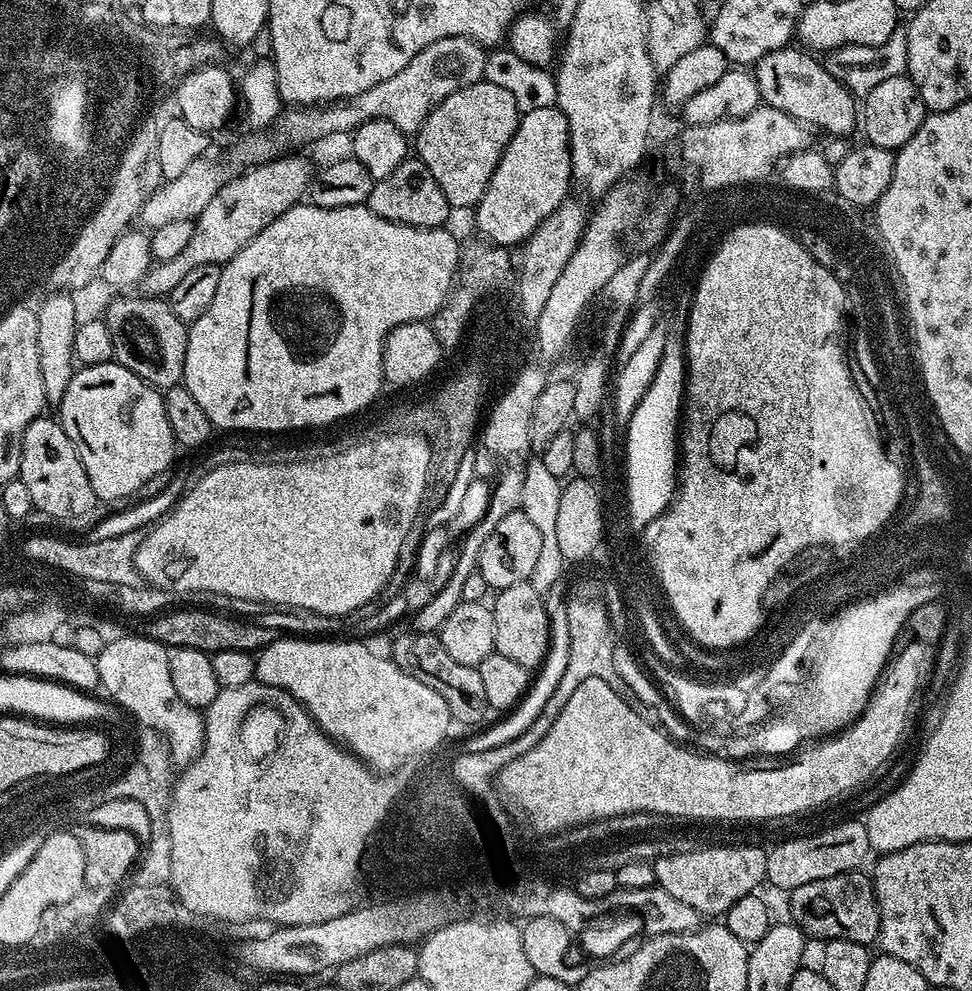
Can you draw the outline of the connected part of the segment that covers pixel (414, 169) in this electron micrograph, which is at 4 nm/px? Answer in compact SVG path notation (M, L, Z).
M419 158L404 160L398 170L386 174L386 178L375 181L366 201L366 207L374 214L395 224L405 224L415 228L442 228L449 222L450 209L442 186L434 182L434 174Z

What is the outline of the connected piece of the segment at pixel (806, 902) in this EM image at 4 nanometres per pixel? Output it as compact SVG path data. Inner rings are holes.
M867 871L843 872L834 878L822 878L818 882L806 882L806 886L791 889L788 908L792 911L791 923L797 924L805 937L817 936L820 942L829 940L849 940L869 946L880 938L880 911L876 896L872 893L872 877Z

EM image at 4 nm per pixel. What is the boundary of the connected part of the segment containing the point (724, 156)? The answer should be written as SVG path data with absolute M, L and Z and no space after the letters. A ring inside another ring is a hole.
M761 103L760 107L750 110L750 114L742 118L688 126L688 135L684 138L684 159L699 169L704 184L732 183L767 172L768 164L776 156L803 152L810 144L808 132L809 129L790 114Z

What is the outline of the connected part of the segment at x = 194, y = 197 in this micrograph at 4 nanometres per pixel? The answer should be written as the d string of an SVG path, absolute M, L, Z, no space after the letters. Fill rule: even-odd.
M256 130L245 140L240 140L228 152L228 157L224 161L208 160L209 158L201 158L190 162L190 166L182 174L178 174L178 178L173 180L165 180L148 201L142 206L138 220L145 229L155 230L166 226L168 222L178 222L179 220L195 221L197 216L202 214L202 210L206 210L206 202L210 202L210 198L214 198L214 194L218 194L218 190L222 190L222 186L227 180L234 176L239 176L241 172L253 168L255 164L264 164L268 159L273 157L273 150L279 148L278 141L272 139L271 131Z

